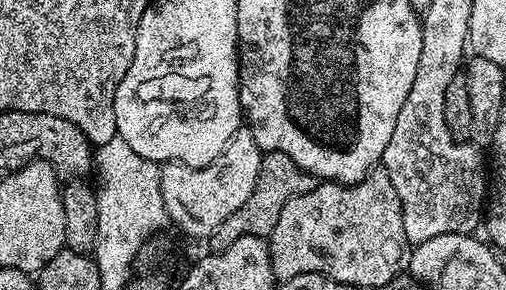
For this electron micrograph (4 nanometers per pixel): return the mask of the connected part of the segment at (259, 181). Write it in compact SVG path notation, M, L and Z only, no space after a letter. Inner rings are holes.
M264 152L259 165L259 177L255 177L255 189L251 189L251 197L247 197L247 201L243 201L243 205L239 205L239 209L235 209L235 213L231 213L231 217L227 217L227 221L223 221L223 225L219 225L219 229L215 229L215 233L209 236L208 250L210 252L222 251L227 249L227 245L235 245L235 241L239 241L239 237L248 235L268 237L273 232L275 217L279 217L283 205L287 205L287 201L291 201L291 197L311 193L311 189L315 189L318 182L316 175L307 173L299 165L295 165L295 161L291 161L291 157L287 157L287 153Z

